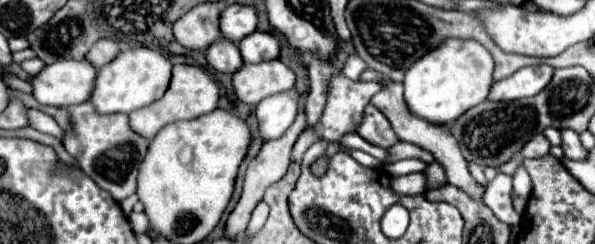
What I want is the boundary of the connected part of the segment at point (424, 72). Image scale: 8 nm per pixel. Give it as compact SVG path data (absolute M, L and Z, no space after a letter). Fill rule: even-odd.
M445 39L441 47L425 53L405 73L405 101L409 109L431 123L451 123L469 107L485 101L493 85L493 57L475 39Z

